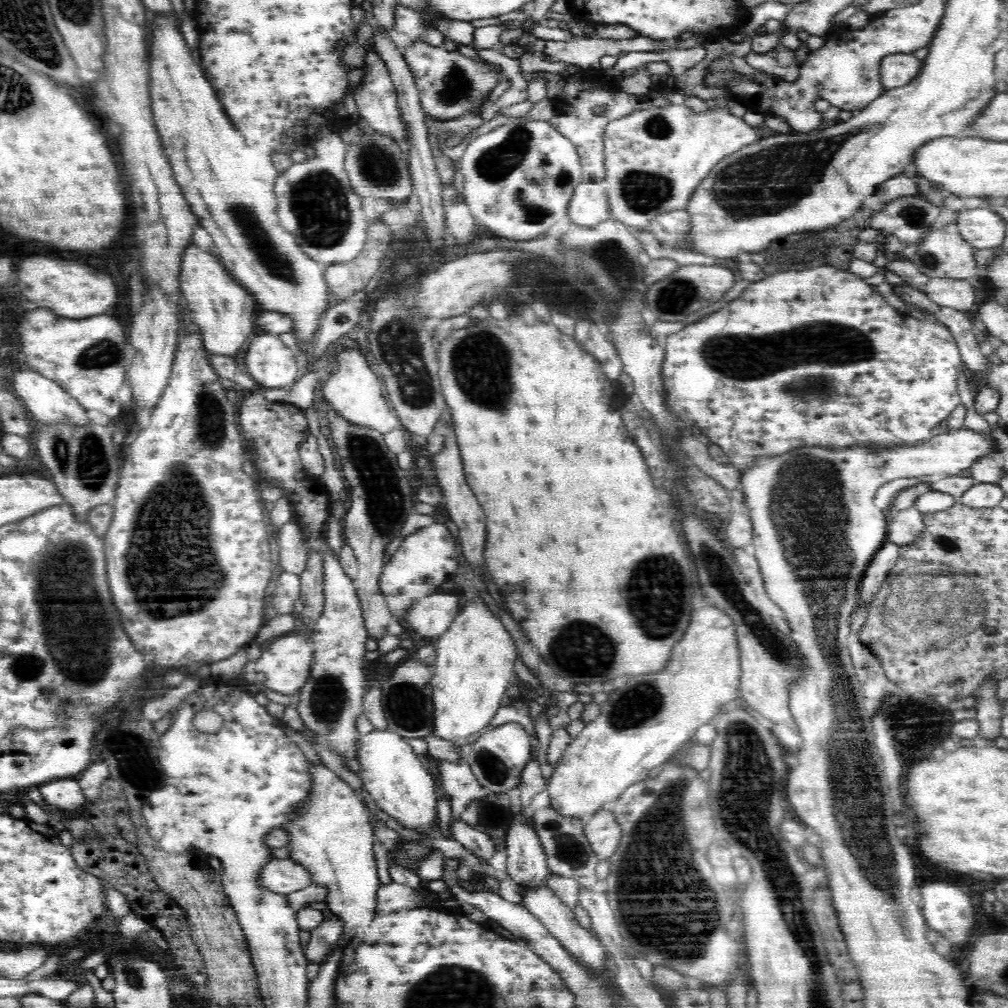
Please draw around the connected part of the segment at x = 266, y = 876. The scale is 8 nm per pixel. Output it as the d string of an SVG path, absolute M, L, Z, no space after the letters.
M272 858L260 868L255 880L268 893L286 896L313 884L306 868L290 858Z

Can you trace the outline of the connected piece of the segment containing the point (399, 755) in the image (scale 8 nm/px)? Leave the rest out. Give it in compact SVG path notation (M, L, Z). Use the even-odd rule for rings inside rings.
M389 728L376 730L362 736L359 742L358 763L362 768L364 788L374 799L376 806L386 812L404 828L428 831L434 827L436 798L439 794L434 778L418 760L418 756L408 745L408 739L394 733Z

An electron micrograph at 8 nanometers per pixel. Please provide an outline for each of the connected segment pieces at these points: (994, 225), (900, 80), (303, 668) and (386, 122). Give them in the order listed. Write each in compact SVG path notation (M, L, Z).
M989 207L963 209L954 228L976 250L1000 247L1006 238L1006 221Z
M893 54L881 62L881 85L886 89L903 87L918 76L924 62L910 54Z
M300 630L294 634L286 634L274 638L265 645L261 656L255 661L248 661L240 676L243 684L262 684L263 687L271 688L292 697L297 697L298 691L309 680L309 672L314 660L314 643L309 636Z
M370 45L367 55L365 56L365 63L362 69L365 70L365 76L355 88L353 98L357 106L357 111L361 118L365 118L367 125L372 130L378 131L378 134L386 134L392 138L406 142L406 149L408 152L408 139L406 139L406 125L402 123L400 118L400 109L398 109L398 95L396 94L396 87L386 63L382 57L375 51L371 50Z

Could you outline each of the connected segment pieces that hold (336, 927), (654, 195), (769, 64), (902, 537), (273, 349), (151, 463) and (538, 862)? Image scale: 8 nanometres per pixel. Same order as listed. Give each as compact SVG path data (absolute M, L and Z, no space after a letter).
M330 916L311 930L311 937L305 950L308 962L320 964L325 959L342 936L342 930L344 930L342 924L340 917Z
M688 105L666 106L666 108L648 108L636 110L612 120L606 126L604 139L604 163L606 176L603 183L606 186L609 209L612 218L623 222L634 231L649 230L650 222L664 212L670 210L686 210L686 204L694 194L699 182L710 174L718 162L726 156L759 140L756 128L748 125L742 117L732 115L726 108L716 108L706 114L694 112Z
M780 42L776 48L764 54L751 51L745 56L747 64L756 70L774 74L774 76L793 82L800 76L800 64L797 63L795 50L790 50Z
M914 507L899 510L894 520L888 524L888 541L910 545L924 530L923 513Z
M260 334L252 336L249 342L245 365L260 387L290 388L296 382L296 355L278 335Z
M187 314L182 318L184 330L182 330L182 338L177 344L168 386L152 412L149 425L143 431L130 432L129 440L122 447L122 465L113 502L115 511L104 539L104 552L106 552L106 562L108 562L108 566L106 566L108 582L110 582L110 590L114 596L114 604L118 606L118 610L122 614L123 629L126 630L134 648L140 653L154 654L158 664L176 666L176 668L188 666L191 662L198 662L198 660L208 660L210 663L224 660L237 650L246 649L252 640L255 640L258 631L264 624L264 610L262 610L264 592L270 584L273 570L268 530L266 530L267 524L260 522L264 500L254 486L254 480L250 477L249 463L246 460L247 449L239 428L237 408L228 400L226 388L218 381L220 375L210 365L210 361L208 361L210 356L203 346L203 337L199 334L198 327L194 325L194 322L190 321L189 316Z
M517 812L507 833L507 874L522 887L539 886L552 872L537 832L534 831L531 813Z

